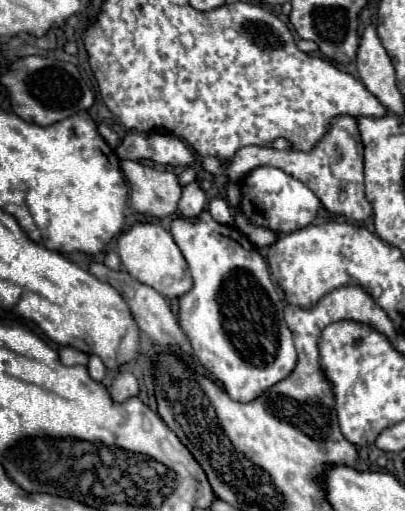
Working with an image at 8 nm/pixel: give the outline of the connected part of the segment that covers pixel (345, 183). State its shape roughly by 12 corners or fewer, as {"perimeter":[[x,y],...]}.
{"perimeter":[[335,117],[311,151],[251,145],[229,167],[235,183],[259,165],[305,183],[331,213],[363,221],[363,145],[357,123]]}

